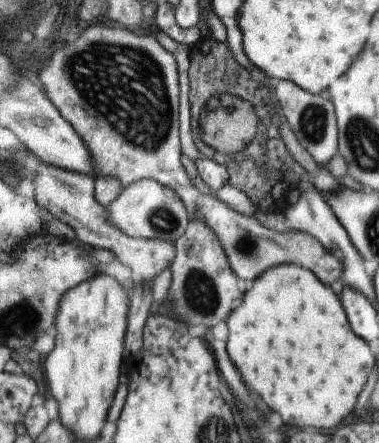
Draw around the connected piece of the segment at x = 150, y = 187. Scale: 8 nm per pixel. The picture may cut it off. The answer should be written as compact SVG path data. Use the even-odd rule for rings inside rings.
M149 178L138 179L125 185L105 209L115 229L129 237L174 242L184 234L187 225L187 212L176 191Z

